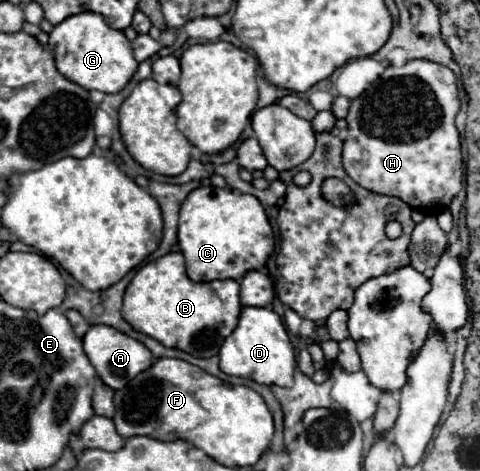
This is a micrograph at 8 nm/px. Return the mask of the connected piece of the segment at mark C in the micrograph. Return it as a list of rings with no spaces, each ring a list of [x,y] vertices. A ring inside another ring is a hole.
[[[200,186],[192,190],[186,196],[184,204],[180,206],[178,246],[186,258],[186,274],[190,280],[208,282],[208,280],[232,278],[240,282],[246,272],[260,270],[266,264],[268,256],[274,252],[274,232],[258,198],[250,194],[238,194],[236,190],[228,190],[228,188]]]

